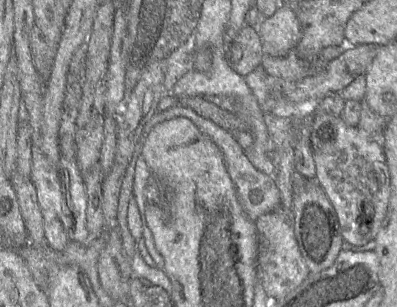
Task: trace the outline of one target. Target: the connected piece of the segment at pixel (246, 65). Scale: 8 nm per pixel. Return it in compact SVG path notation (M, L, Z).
M244 26L231 42L238 42L242 48L242 57L233 66L241 76L246 76L261 65L263 58L262 43L256 30L251 26Z

